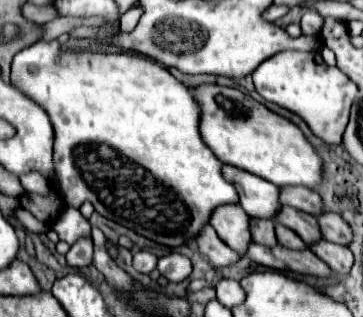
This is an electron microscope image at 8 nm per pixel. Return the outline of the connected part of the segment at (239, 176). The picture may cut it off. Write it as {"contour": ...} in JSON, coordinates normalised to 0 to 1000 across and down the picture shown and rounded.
{"contour":[[[612,514],[612,527],[617,527],[617,565],[628,565],[628,577],[639,577],[661,615],[661,653],[689,685],[755,691],[755,678],[771,659],[766,590],[716,558],[683,552],[656,527],[628,527],[623,514]]]}

